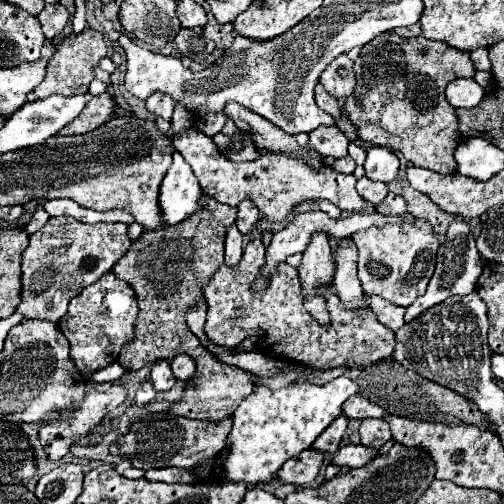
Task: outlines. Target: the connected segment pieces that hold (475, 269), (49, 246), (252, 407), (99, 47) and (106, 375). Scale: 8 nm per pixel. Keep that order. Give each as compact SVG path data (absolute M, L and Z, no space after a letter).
M456 218L454 222L450 222L444 242L438 250L436 270L434 270L434 276L432 276L426 292L422 296L418 296L418 300L406 308L406 322L414 320L420 312L428 310L430 306L444 302L448 296L466 296L468 292L472 292L476 288L476 280L480 274L482 274L482 256L476 250L476 240L470 232L468 222L464 222L462 218Z
M70 216L50 218L36 234L30 236L30 244L22 256L22 302L16 308L24 318L40 318L58 322L72 296L80 294L86 286L94 284L106 274L116 260L120 260L130 248L128 226L114 224L82 224Z
M336 378L336 380L332 380L330 384L324 384L324 386L314 386L314 384L294 384L294 386L290 386L290 388L282 388L282 390L276 390L276 392L270 392L266 386L256 386L254 388L254 392L248 396L248 398L244 398L242 400L242 404L238 406L238 410L234 412L234 426L232 426L232 432L230 432L230 451L224 454L224 474L222 475L222 480L224 481L232 481L232 482L252 482L252 484L266 484L266 482L272 482L274 478L276 478L276 472L280 470L280 466L286 462L286 460L290 460L290 458L294 458L296 454L300 454L302 450L308 450L310 446L312 446L312 442L332 424L332 420L336 420L336 416L340 416L342 414L342 404L350 398L354 394L354 382L350 380L350 378Z
M84 28L80 34L72 34L72 36L64 38L58 44L56 54L50 58L48 68L46 68L46 76L38 84L38 88L34 90L34 96L36 98L48 98L52 94L62 94L62 96L86 94L90 82L94 80L94 68L106 56L108 56L108 50L104 44L104 36L102 36L102 32L98 32L94 28Z
M114 362L114 364L108 364L108 368L102 368L100 372L94 372L90 380L92 382L116 382L122 374L124 374L124 368L118 362Z

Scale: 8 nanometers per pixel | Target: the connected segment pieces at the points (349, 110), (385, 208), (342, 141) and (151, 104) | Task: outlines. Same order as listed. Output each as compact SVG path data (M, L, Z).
M380 34L368 44L362 46L360 56L354 60L354 76L356 76L356 92L344 100L344 112L358 128L358 136L378 146L388 146L394 152L400 152L412 166L428 168L438 174L456 172L454 148L460 142L458 118L456 110L446 102L444 90L456 78L472 78L476 74L474 64L468 52L460 52L444 42L418 38L402 38L396 34Z
M390 192L386 196L386 200L382 204L378 204L378 208L372 208L372 210L380 212L380 214L404 214L406 212L406 202L404 202L402 196Z
M320 126L310 134L310 148L314 148L324 158L342 158L348 154L348 140L336 126Z
M154 92L148 100L146 100L146 108L150 112L154 112L156 116L162 116L164 120L170 122L172 118L172 110L174 110L174 100L170 96L164 96L162 92Z

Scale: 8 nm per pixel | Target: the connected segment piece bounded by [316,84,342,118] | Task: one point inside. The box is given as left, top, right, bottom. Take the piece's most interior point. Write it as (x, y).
(327, 102)

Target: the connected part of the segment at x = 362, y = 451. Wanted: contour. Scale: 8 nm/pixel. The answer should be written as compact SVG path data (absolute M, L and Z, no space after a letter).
M346 444L342 446L336 456L334 456L334 464L338 466L348 466L348 468L360 468L364 464L368 464L374 456L378 454L378 450L374 448L366 448L366 446L354 446L354 444Z

